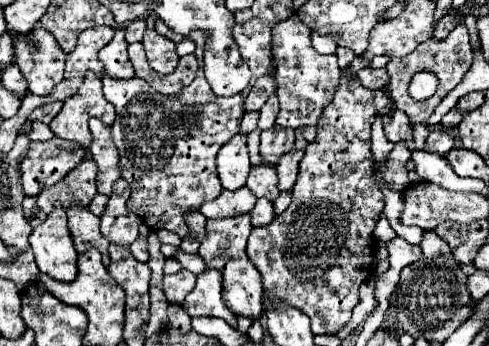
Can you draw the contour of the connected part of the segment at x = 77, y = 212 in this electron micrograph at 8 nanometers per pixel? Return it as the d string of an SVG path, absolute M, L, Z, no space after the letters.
M72 207L68 211L68 227L78 253L86 253L90 247L96 247L102 253L102 263L106 267L110 265L110 257L108 257L110 241L100 233L98 217L90 215L90 211L84 207Z

